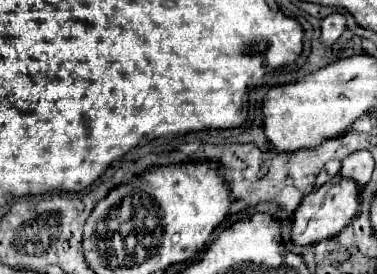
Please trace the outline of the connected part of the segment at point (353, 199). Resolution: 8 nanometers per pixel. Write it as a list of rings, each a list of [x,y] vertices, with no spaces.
[[[338,177],[330,183],[324,183],[322,187],[316,187],[314,191],[302,197],[298,209],[292,215],[292,235],[290,235],[292,243],[310,245],[334,237],[356,217],[358,207],[360,207],[360,187],[356,187],[352,179]]]

